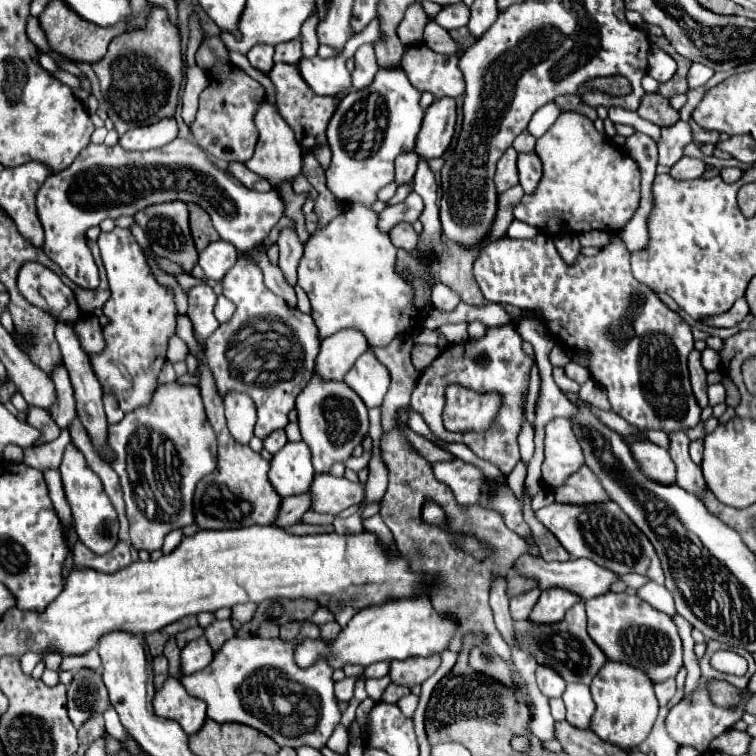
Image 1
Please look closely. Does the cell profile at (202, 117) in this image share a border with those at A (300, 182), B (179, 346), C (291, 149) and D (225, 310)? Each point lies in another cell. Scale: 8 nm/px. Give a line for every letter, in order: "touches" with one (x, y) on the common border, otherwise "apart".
A: apart
B: apart
C: touches (256, 129)
D: apart

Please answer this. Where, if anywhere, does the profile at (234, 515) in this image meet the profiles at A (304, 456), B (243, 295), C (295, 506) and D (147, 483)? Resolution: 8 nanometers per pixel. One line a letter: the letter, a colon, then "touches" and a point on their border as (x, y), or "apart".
A: touches (272, 484)
B: touches (211, 370)
C: touches (278, 511)
D: touches (217, 451)

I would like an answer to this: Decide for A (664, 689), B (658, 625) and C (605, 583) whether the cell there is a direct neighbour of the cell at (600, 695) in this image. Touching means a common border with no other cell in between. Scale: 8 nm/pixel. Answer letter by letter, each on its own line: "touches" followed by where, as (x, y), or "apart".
A: touches (655, 694)
B: touches (634, 666)
C: apart

